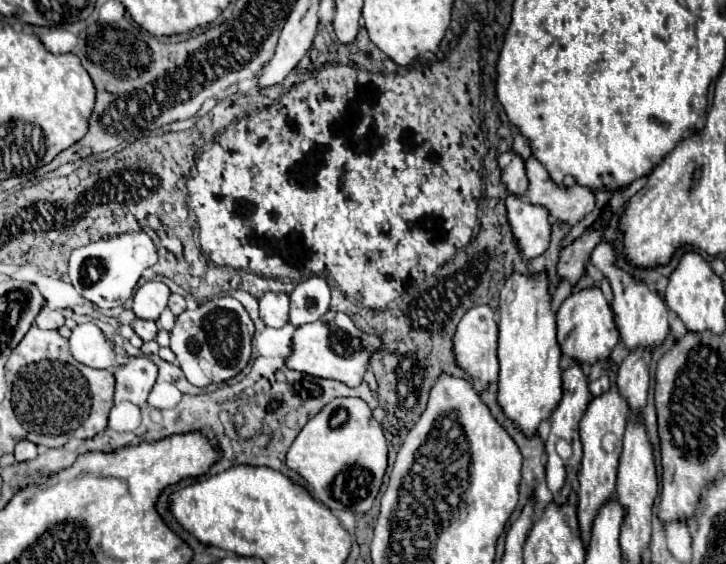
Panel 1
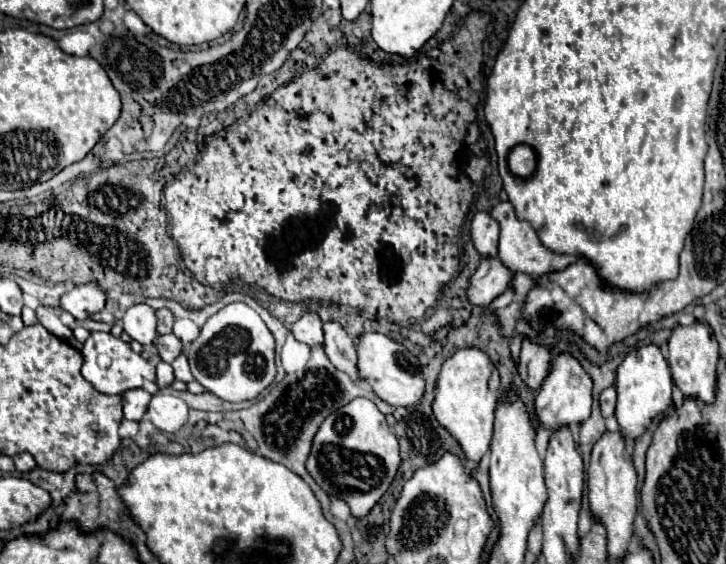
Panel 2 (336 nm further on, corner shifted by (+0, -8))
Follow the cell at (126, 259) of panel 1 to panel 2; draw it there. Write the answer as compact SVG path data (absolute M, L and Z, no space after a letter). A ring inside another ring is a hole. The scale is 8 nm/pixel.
M92 280L86 284L74 286L70 292L66 292L60 300L60 306L70 312L74 318L84 320L96 312L102 312L106 306L106 292L102 286Z

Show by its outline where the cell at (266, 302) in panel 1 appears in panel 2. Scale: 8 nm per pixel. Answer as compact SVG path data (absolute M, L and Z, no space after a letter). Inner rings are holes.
M306 312L300 320L296 320L290 326L290 332L294 334L296 340L308 344L308 346L316 346L322 344L322 332L320 332L320 316L316 312Z

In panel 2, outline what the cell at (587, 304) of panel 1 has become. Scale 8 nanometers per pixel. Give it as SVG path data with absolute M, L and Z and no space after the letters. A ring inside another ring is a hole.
M560 352L556 358L552 358L552 368L536 396L536 416L540 424L560 428L564 424L584 422L590 416L590 406L592 406L592 378L572 354Z

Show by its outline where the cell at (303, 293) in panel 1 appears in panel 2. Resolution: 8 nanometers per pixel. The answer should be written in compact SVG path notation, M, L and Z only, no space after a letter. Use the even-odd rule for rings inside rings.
M328 320L322 326L324 330L324 352L328 360L342 372L346 372L354 382L360 382L358 372L356 372L356 350L354 350L354 340L346 334L346 330L334 322Z

